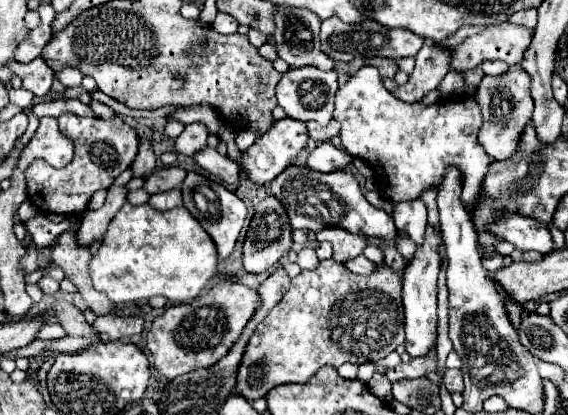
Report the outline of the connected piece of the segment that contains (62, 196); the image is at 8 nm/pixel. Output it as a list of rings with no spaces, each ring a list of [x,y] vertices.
[[[72,112],[60,116],[60,130],[76,144],[74,160],[60,170],[46,164],[46,160],[34,160],[34,164],[30,164],[30,168],[26,170],[28,198],[40,210],[56,214],[76,214],[88,206],[96,190],[110,188],[120,172],[124,172],[132,164],[138,152],[138,134],[120,118],[80,118]]]

